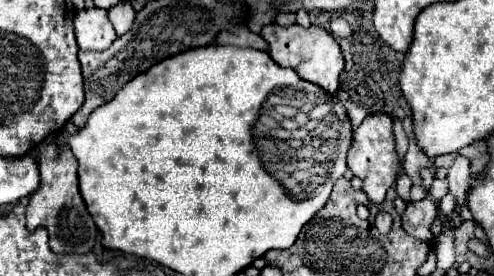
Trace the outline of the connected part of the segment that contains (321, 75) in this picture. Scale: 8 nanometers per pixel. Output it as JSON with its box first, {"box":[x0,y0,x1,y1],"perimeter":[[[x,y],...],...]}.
{"box":[260,23,344,93],"perimeter":[[[276,23],[266,25],[260,31],[262,39],[268,43],[268,55],[280,65],[280,67],[290,67],[294,69],[304,81],[310,81],[318,87],[322,87],[328,93],[336,93],[338,89],[338,77],[344,71],[344,59],[340,53],[340,45],[336,39],[326,33],[322,27],[300,27],[300,25],[290,25],[290,27],[280,27]]]}

